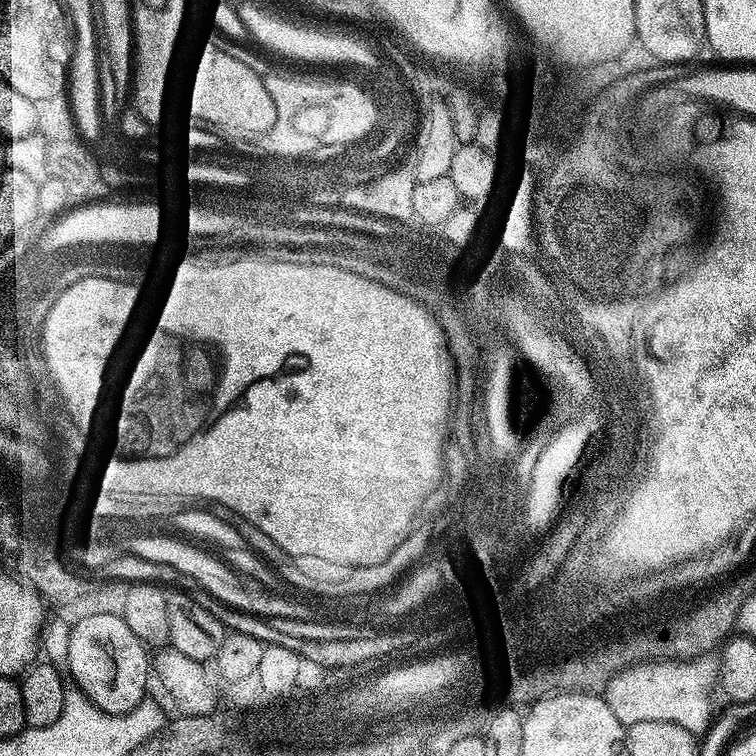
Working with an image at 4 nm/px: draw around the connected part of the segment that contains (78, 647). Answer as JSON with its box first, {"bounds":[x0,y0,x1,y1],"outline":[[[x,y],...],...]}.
{"bounds":[66,614,150,716],"outline":[[[90,614],[71,625],[66,670],[76,679],[75,687],[85,692],[96,706],[122,716],[146,699],[148,676],[150,680],[150,652],[148,656],[147,651],[144,641],[126,626],[123,616]]]}

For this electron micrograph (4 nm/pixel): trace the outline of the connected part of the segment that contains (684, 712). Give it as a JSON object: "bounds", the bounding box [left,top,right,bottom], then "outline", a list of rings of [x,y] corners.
{"bounds":[602,658,714,734],"outline":[[[695,658],[687,662],[675,659],[657,659],[655,662],[639,662],[624,668],[609,681],[602,692],[604,701],[614,710],[614,718],[621,720],[626,726],[638,722],[674,722],[693,734],[704,734],[712,727],[714,711],[708,705],[708,687],[714,684],[714,668],[704,658]]]}

